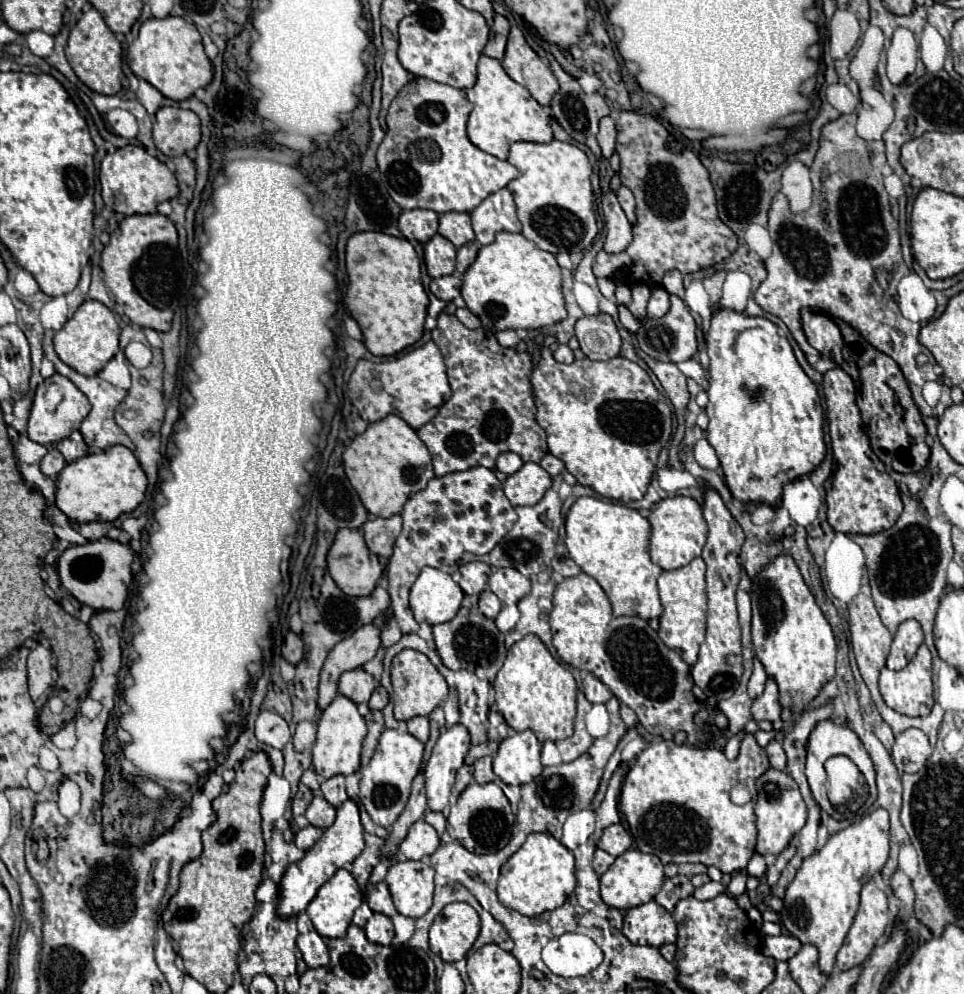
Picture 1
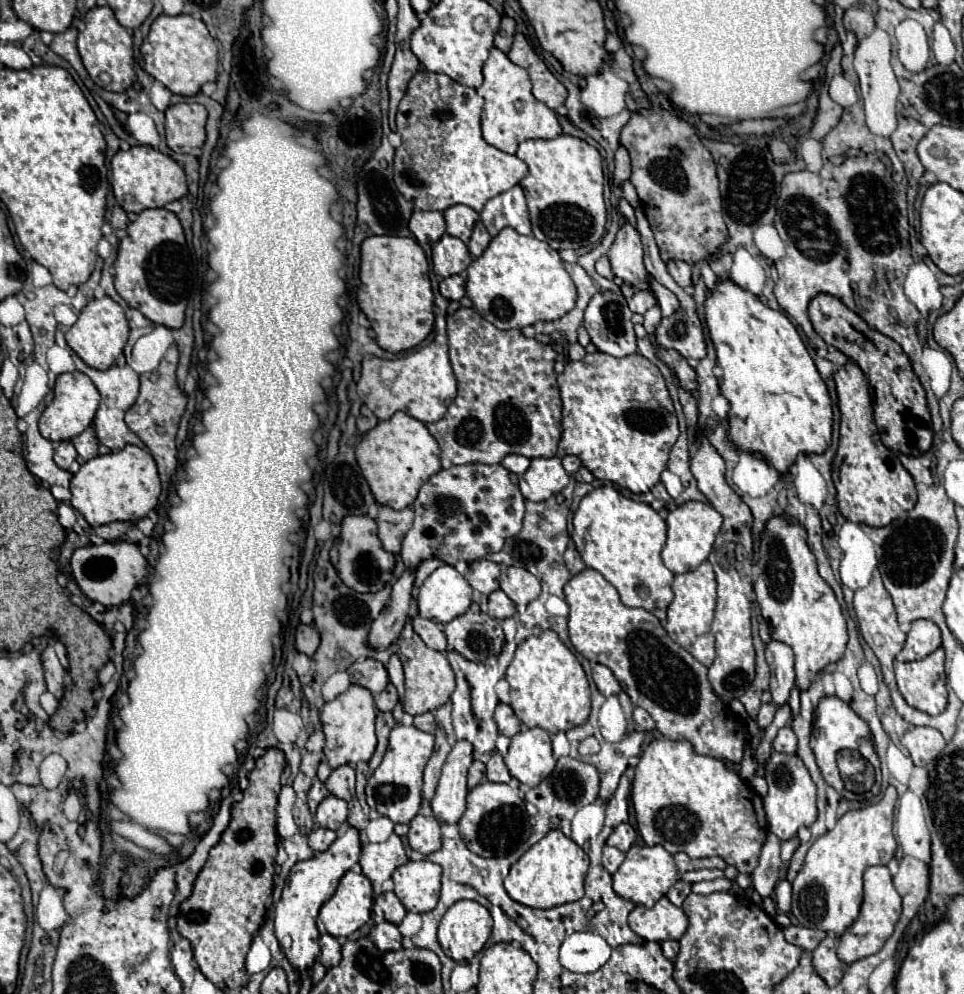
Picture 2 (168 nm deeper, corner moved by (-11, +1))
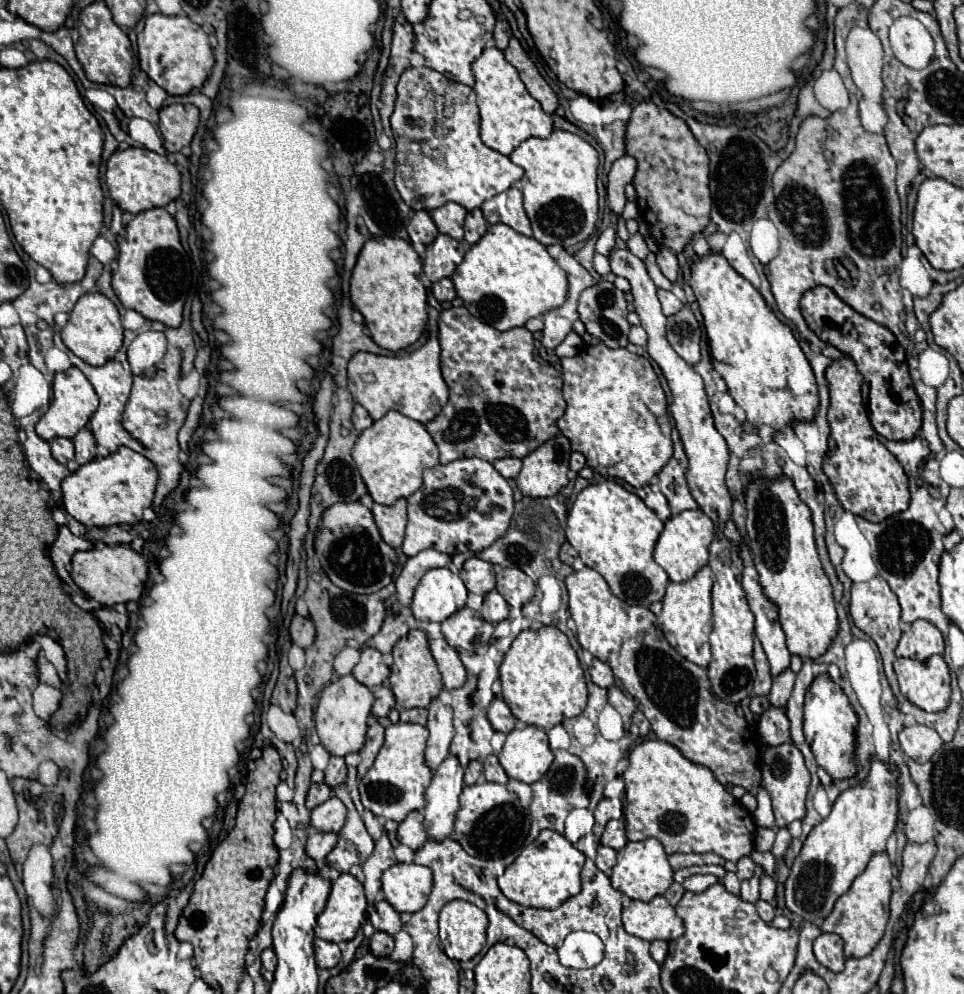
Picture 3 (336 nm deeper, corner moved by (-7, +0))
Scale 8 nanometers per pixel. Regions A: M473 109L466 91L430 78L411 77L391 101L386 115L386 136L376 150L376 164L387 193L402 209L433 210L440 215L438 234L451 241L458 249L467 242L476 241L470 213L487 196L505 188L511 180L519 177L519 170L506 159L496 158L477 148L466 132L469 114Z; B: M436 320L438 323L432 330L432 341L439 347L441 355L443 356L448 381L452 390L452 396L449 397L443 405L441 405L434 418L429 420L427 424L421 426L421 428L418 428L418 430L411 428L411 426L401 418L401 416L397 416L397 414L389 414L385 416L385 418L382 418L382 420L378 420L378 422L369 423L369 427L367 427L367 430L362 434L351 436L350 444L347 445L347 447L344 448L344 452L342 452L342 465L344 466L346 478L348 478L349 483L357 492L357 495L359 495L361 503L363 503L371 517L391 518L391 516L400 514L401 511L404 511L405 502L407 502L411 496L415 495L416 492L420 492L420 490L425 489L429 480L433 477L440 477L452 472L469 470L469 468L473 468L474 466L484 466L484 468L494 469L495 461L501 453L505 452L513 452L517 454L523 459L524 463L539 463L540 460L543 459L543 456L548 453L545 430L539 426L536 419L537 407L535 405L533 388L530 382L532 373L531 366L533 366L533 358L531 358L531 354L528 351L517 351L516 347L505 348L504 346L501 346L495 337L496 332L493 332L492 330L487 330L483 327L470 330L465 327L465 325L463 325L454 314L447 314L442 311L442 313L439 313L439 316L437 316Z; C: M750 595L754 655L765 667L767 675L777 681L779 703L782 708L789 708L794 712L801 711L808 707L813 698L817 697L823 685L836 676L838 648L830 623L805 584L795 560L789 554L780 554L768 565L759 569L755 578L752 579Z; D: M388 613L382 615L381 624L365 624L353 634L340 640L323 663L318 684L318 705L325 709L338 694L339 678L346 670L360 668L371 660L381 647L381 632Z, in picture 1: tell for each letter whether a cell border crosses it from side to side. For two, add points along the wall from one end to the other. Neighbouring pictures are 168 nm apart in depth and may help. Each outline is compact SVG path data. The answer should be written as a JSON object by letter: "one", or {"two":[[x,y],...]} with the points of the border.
{"A":{"two":[[469,213],[445,211],[440,215]]},"B":{"two":[[416,430],[418,437],[428,450],[435,476]]},"C":"one","D":"one"}

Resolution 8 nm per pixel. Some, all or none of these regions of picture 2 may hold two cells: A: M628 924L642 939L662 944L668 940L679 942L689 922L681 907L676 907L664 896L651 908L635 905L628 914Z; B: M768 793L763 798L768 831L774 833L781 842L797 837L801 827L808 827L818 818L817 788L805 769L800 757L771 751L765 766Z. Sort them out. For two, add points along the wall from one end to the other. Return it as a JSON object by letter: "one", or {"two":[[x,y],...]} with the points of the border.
{"A":"one","B":"one"}

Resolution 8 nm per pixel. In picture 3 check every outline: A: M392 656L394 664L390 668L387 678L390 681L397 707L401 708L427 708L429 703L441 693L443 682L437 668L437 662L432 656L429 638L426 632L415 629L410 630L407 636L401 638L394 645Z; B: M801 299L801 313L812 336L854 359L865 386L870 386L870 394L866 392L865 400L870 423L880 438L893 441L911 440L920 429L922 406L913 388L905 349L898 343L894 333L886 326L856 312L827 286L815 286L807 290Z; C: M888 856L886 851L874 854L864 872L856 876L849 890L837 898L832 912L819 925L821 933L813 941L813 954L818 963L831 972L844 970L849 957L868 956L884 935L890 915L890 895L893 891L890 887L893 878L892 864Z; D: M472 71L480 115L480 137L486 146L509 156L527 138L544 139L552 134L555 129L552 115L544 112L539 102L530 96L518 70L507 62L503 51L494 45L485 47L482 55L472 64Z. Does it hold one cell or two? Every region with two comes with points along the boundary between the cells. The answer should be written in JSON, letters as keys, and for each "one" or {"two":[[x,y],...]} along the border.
{"A":"one","B":"one","C":{"two":[[821,932],[836,933],[842,940],[843,953],[847,957]]},"D":"one"}

